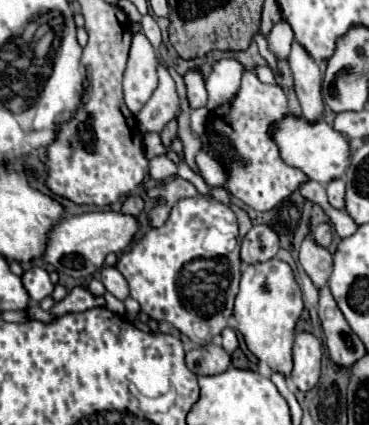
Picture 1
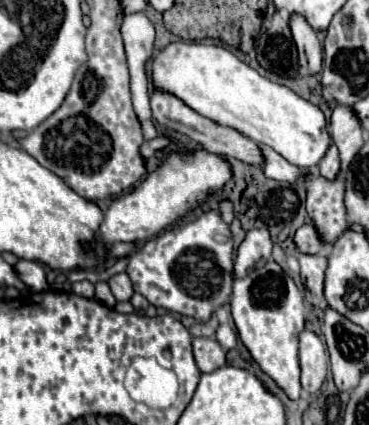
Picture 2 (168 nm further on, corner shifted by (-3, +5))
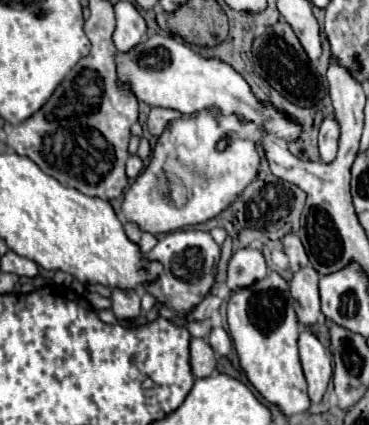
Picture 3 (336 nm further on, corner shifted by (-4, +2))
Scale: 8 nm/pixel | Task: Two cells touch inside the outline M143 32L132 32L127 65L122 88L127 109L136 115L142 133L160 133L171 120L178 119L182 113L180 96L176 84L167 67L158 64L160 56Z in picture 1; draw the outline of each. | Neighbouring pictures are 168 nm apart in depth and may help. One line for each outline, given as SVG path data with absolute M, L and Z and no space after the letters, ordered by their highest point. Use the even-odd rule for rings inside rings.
M132 32L122 88L127 109L134 115L143 109L158 86L160 56L143 32Z
M158 65L158 86L136 115L142 133L160 133L168 122L178 119L182 113L176 84L166 68Z

